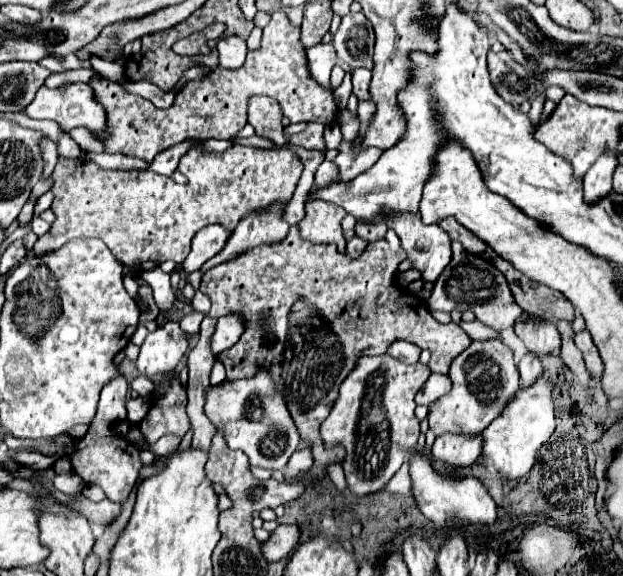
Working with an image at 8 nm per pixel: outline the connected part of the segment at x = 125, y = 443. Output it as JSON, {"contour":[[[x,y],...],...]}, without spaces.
{"contour":[[[118,373],[114,379],[110,379],[110,383],[102,389],[100,395],[100,403],[98,403],[98,411],[90,423],[90,429],[86,433],[86,437],[82,439],[82,443],[78,443],[76,449],[70,457],[72,457],[72,469],[86,481],[92,485],[98,485],[104,489],[104,493],[108,495],[110,501],[120,501],[124,503],[138,479],[138,473],[142,469],[140,457],[138,457],[138,449],[136,445],[132,445],[126,437],[122,437],[120,433],[116,433],[112,429],[114,421],[118,419],[126,419],[126,395],[128,395],[128,381],[122,373]]]}

